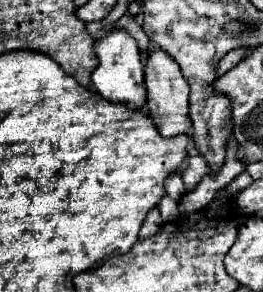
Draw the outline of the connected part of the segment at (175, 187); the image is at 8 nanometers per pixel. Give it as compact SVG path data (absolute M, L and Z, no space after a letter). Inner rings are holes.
M175 172L175 176L171 176L171 180L167 180L165 192L167 192L167 196L171 196L173 200L179 200L179 198L185 194L185 184L183 184L179 172Z

